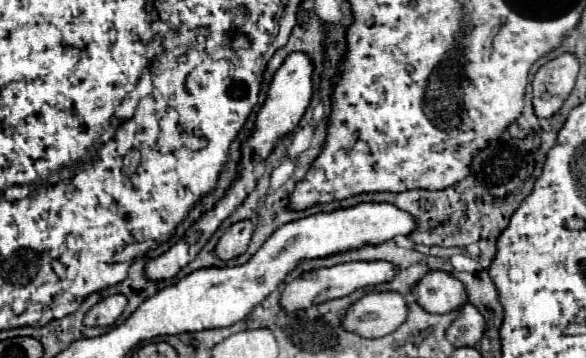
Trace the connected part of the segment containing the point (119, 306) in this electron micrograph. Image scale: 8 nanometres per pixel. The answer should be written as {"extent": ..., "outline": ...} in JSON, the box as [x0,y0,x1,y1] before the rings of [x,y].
{"extent":[83,295,127,327],"outline":[[[109,295],[85,313],[83,323],[87,327],[109,327],[123,313],[125,305],[127,305],[127,299],[123,295]]]}

